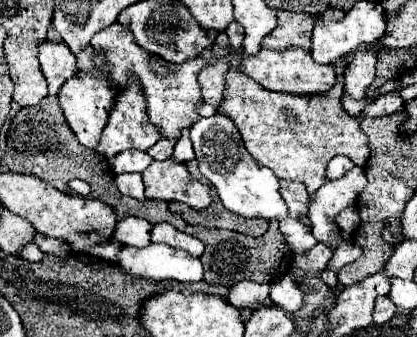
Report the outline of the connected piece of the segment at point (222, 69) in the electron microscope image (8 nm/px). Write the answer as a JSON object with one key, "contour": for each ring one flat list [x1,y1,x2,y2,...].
{"contour":[[228,52,222,60,218,60,212,66,206,66,200,74,198,74,198,84,202,90,202,98,204,102,218,106,218,102,222,100,222,92,224,92,224,74,228,70,228,62,230,62,232,52]]}

